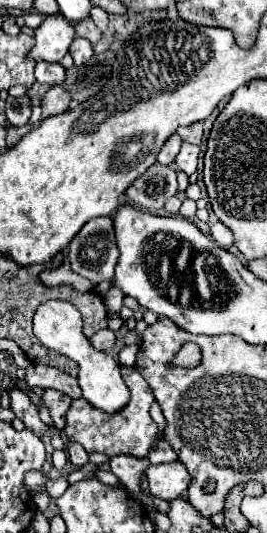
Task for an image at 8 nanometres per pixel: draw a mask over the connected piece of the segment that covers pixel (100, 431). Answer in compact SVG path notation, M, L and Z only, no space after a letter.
M121 366L121 376L131 390L131 400L125 406L125 410L121 410L121 414L107 416L107 414L101 414L97 408L93 408L83 398L73 400L69 414L67 414L65 434L71 442L79 442L87 452L103 452L107 456L129 454L129 456L145 458L149 454L149 448L151 448L155 436L157 436L157 424L149 416L149 406L155 398L153 398L153 392L149 390L145 378L135 368Z

